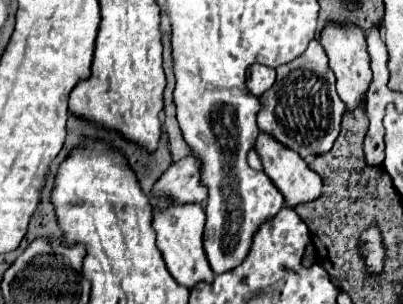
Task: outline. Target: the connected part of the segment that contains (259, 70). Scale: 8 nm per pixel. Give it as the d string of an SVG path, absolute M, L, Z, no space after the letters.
M254 63L250 67L250 75L246 79L246 87L256 95L260 97L264 91L268 91L276 81L276 71L272 67L266 67L266 65L260 65L260 63Z

